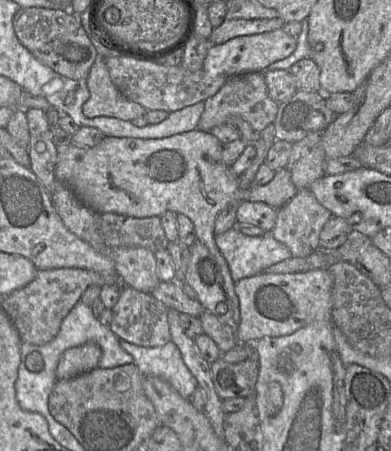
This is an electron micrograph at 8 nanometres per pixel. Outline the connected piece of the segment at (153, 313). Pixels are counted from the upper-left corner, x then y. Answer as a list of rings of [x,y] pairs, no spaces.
[[[121,285],[121,294],[112,308],[112,312],[113,319],[110,328],[119,339],[144,347],[162,346],[171,340],[168,321],[169,308],[152,296],[151,293]]]

